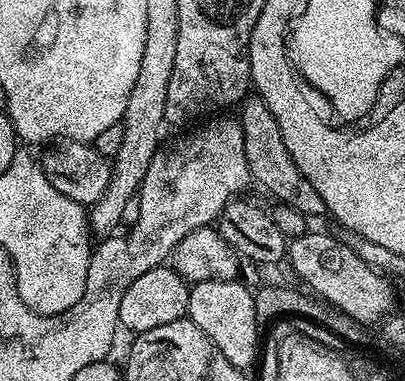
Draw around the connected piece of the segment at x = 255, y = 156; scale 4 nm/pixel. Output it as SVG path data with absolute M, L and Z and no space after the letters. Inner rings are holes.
M251 96L238 107L237 121L241 124L241 136L245 136L245 160L252 179L260 182L275 197L276 203L297 208L297 212L306 214L308 219L327 214L325 200L317 193L317 188L301 176L301 168L293 164L293 156L289 156L289 148L285 148L285 139L281 137L281 128L277 120L273 120L273 112L258 96ZM240 109L240 110L239 110Z

